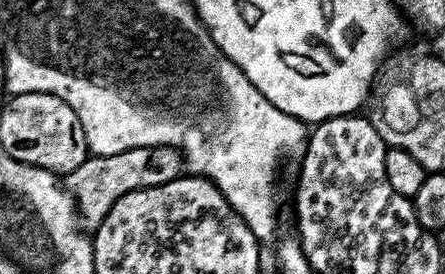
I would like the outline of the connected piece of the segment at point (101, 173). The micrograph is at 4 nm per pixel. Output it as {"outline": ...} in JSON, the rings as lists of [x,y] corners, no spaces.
{"outline":[[[145,146],[121,150],[121,154],[88,155],[87,160],[77,166],[77,170],[66,173],[65,187],[75,200],[82,227],[94,230],[101,226],[105,214],[113,210],[113,202],[117,202],[117,198],[125,198],[125,194],[133,190],[173,182],[184,175],[184,172],[185,161],[179,149],[169,146]]]}

